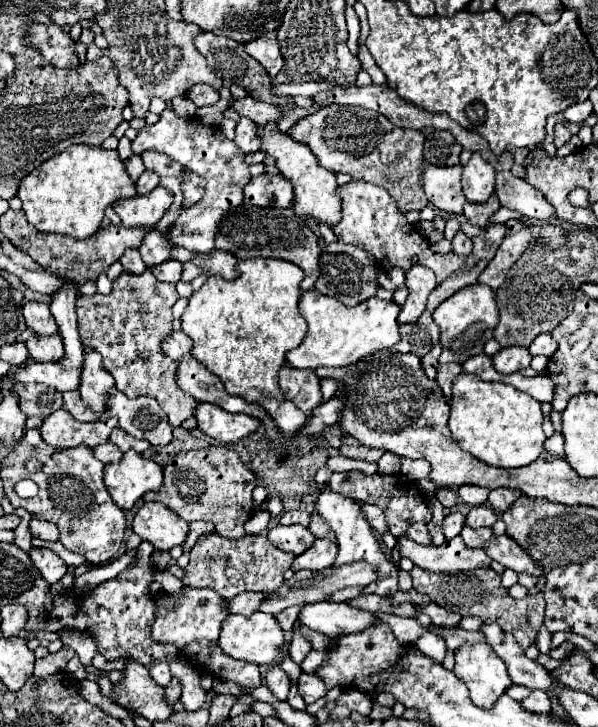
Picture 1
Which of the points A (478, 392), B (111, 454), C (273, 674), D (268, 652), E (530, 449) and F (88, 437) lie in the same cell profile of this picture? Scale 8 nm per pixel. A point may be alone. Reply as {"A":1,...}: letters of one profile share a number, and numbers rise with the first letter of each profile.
{"A":1,"B":2,"C":3,"D":4,"E":1,"F":5}

